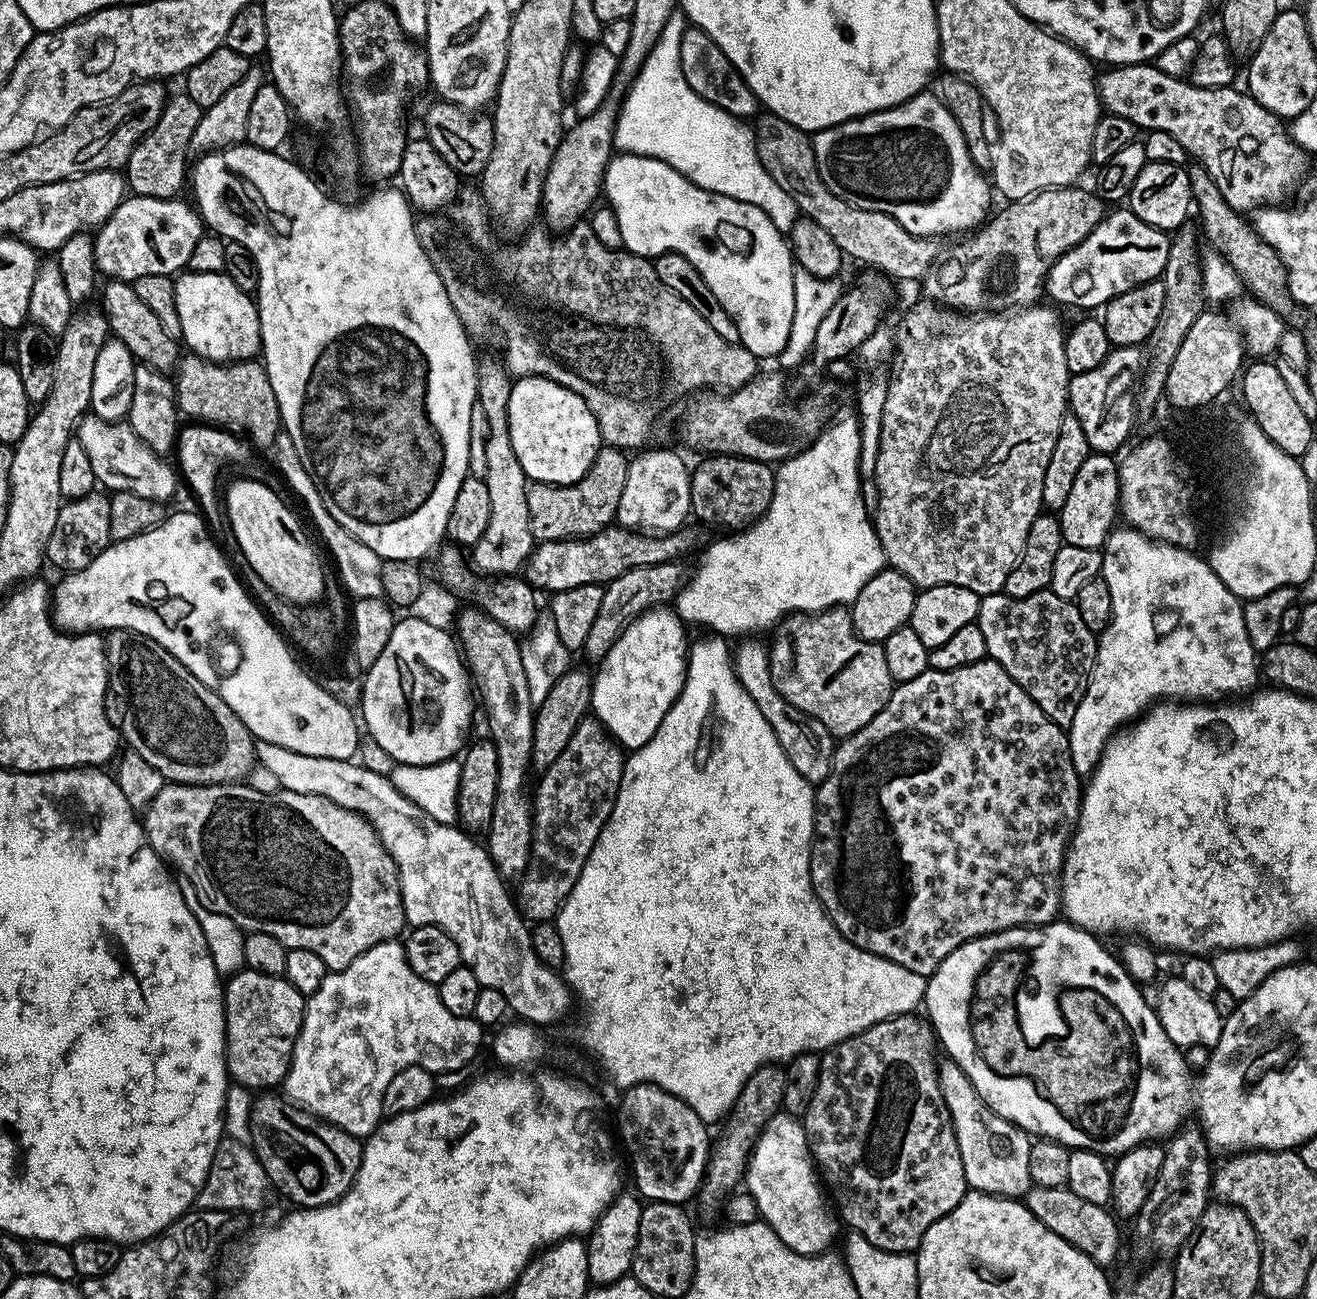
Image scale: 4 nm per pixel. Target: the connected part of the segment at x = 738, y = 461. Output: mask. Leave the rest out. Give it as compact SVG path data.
M712 454L701 462L697 468L691 469L690 498L692 512L700 520L717 520L720 524L736 524L739 520L752 522L768 511L772 495L776 489L776 473L771 463L763 460L748 460L745 456L729 456Z

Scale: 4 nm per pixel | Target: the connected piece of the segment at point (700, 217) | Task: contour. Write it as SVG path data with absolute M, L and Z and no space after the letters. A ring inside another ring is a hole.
M617 155L608 165L608 170L604 174L602 188L606 196L608 192L607 203L618 218L618 230L622 230L622 242L627 251L633 252L635 256L645 258L655 258L663 252L677 252L685 256L696 267L698 274L702 274L702 278L706 278L706 286L710 286L710 290L714 290L714 298L718 298L718 302L722 302L722 310L726 310L726 314L730 314L730 318L738 326L740 344L743 348L750 350L750 354L754 354L758 358L764 358L764 356L779 357L781 350L784 349L786 342L790 338L790 326L794 322L794 278L792 277L794 261L792 259L792 249L785 233L777 230L774 222L770 222L768 215L762 210L758 210L758 206L753 204L738 202L729 196L702 190L697 184L691 184L681 172L674 170L666 162L655 160L649 156Z

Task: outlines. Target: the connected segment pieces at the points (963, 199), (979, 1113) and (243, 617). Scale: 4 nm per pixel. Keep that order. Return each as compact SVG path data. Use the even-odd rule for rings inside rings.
M925 90L918 93L917 96L911 96L905 104L896 104L893 108L887 108L881 112L872 112L868 116L847 120L844 124L836 124L832 128L824 129L823 132L817 132L812 140L812 149L816 155L816 165L818 166L818 174L822 178L822 182L826 182L826 186L831 192L838 194L838 198L842 198L848 204L853 204L855 208L874 210L887 216L893 216L912 236L937 238L936 236L942 235L943 232L964 232L967 228L973 227L972 229L975 229L977 226L983 225L990 216L988 207L992 204L994 188L990 183L989 177L985 173L984 177L980 173L983 171L972 160L968 143L958 126L955 114L951 112L947 103L941 97L939 100L938 97L931 96L930 93L931 91Z
M947 1067L940 1068L940 1089L952 1118L952 1128L956 1131L956 1141L958 1150L962 1154L962 1170L966 1174L966 1182L969 1189L975 1190L977 1186L988 1186L992 1182L992 1176L986 1176L986 1144L994 1144L996 1140L1002 1142L1004 1134L1012 1132L1016 1129L1016 1125L999 1116L983 1100L961 1068Z
M195 511L193 512L176 512L173 516L171 513L163 524L129 540L118 540L109 544L107 550L102 554L98 554L98 558L94 558L94 562L90 562L90 566L86 566L77 572L67 573L63 577L64 581L57 588L54 588L50 596L50 619L52 623L65 634L83 634L93 630L111 630L114 628L128 628L131 632L142 634L147 640L158 642L158 646L162 646L171 656L178 658L178 662L182 662L182 666L186 666L186 670L190 674L194 674L194 678L198 678L198 682L202 682L208 688L212 688L217 692L220 700L226 702L226 706L230 706L230 710L234 710L234 714L238 714L240 721L248 727L249 732L256 740L274 742L276 746L286 746L286 750L294 750L298 754L325 756L335 760L352 760L356 752L356 720L352 717L355 716L353 709L342 706L342 702L335 700L325 690L323 683L316 681L315 684L300 669L299 662L292 657L293 649L290 647L289 641L281 635L276 625L265 615L261 605L259 608L244 593L239 578L232 573L231 566L224 561L219 546L208 537L208 532L204 529L204 524L206 525L205 517Z

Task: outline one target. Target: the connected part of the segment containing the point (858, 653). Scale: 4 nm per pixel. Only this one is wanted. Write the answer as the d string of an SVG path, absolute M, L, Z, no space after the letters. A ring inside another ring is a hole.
M843 607L825 608L822 612L811 614L788 614L779 621L778 628L784 631L784 640L776 640L770 644L770 656L773 661L783 656L792 656L784 660L780 668L784 676L773 675L772 685L798 710L813 716L833 738L853 736L862 731L871 720L886 706L892 697L894 681L890 669L886 667L886 654L883 643L875 640L864 640L856 633L852 617Z

